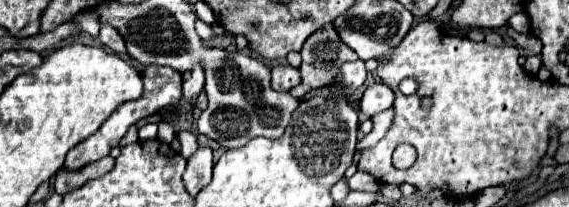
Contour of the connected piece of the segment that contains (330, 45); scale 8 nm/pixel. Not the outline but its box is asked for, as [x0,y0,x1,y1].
[290,23,358,99]

